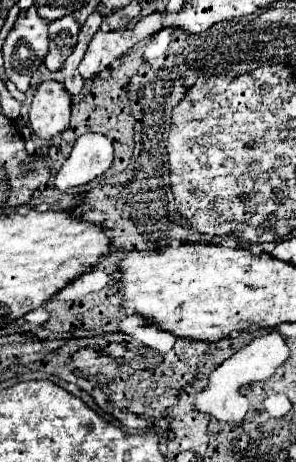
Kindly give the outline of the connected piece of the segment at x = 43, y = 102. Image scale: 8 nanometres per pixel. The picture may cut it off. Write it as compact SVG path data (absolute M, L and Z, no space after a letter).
M44 80L28 110L30 128L40 138L52 138L68 128L70 122L70 96L56 80Z

